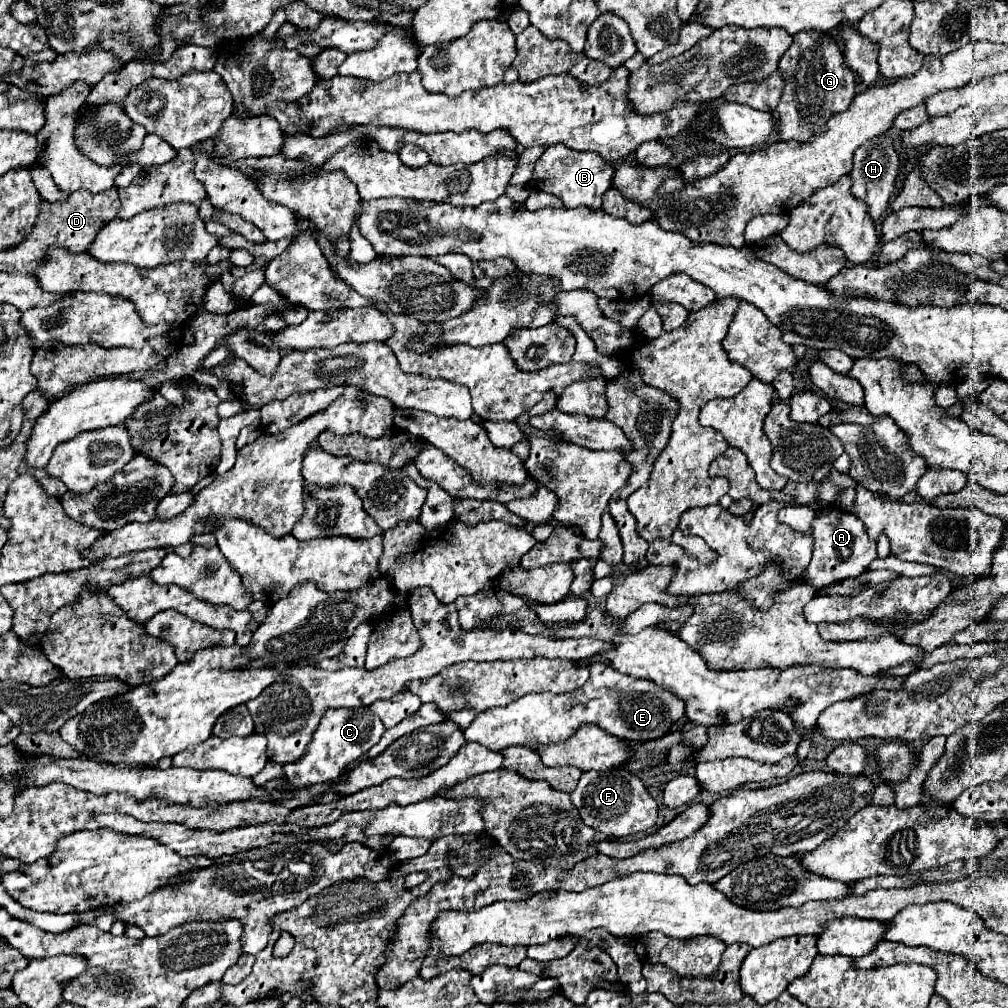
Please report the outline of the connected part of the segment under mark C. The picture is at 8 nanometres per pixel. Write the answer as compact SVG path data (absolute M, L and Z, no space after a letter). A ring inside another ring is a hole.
M329 709L329 713L325 713L317 731L313 733L313 739L305 747L305 753L297 761L283 765L287 781L297 787L307 787L309 783L315 785L339 779L347 763L357 759L369 747L373 747L383 733L385 727L381 719L373 715L369 709Z

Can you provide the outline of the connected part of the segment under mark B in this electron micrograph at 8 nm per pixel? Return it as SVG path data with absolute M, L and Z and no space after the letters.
M553 145L553 147L545 149L541 159L537 159L537 165L533 171L533 181L537 183L537 187L541 191L561 197L565 207L587 205L591 209L599 209L603 193L611 187L613 171L615 171L613 165L607 163L599 153L581 153L581 151L573 151L565 145Z

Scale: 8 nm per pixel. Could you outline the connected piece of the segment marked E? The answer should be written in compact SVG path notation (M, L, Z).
M591 661L587 667L589 667L589 673L591 673L589 681L583 687L571 691L571 693L533 692L531 695L523 695L521 699L513 701L509 707L493 707L493 709L487 709L487 711L479 713L471 721L471 725L463 731L465 739L467 741L477 741L491 751L501 751L501 749L507 749L507 747L513 747L513 745L525 745L525 747L529 747L537 753L541 745L555 745L555 743L567 741L581 725L589 725L589 723L599 725L601 729L605 729L605 731L609 731L615 737L625 739L625 741L647 741L647 739L655 739L655 737L665 735L685 715L683 701L679 701L673 693L657 687L653 681L623 675L617 669L613 669L611 665L601 663L601 661Z

